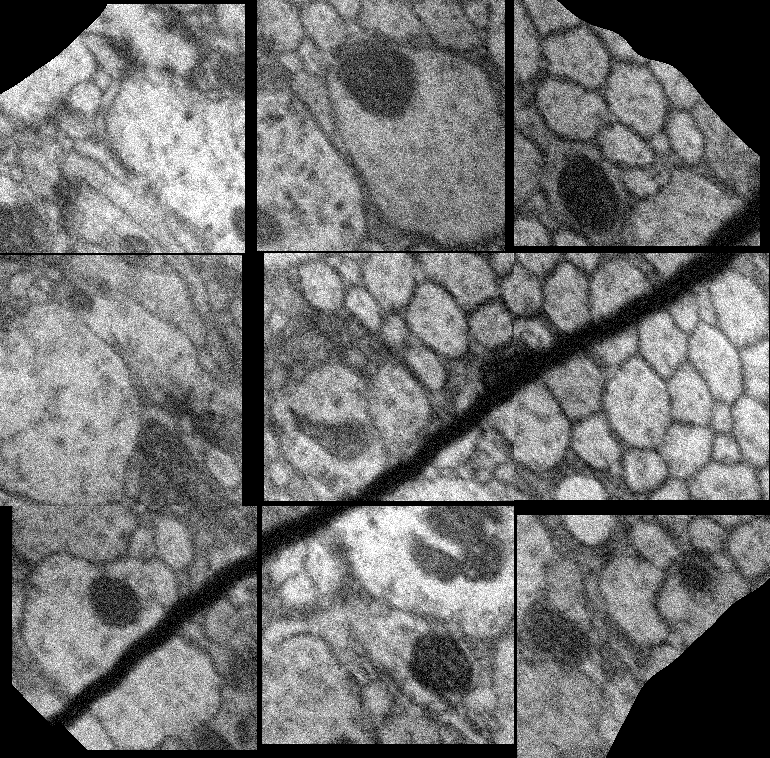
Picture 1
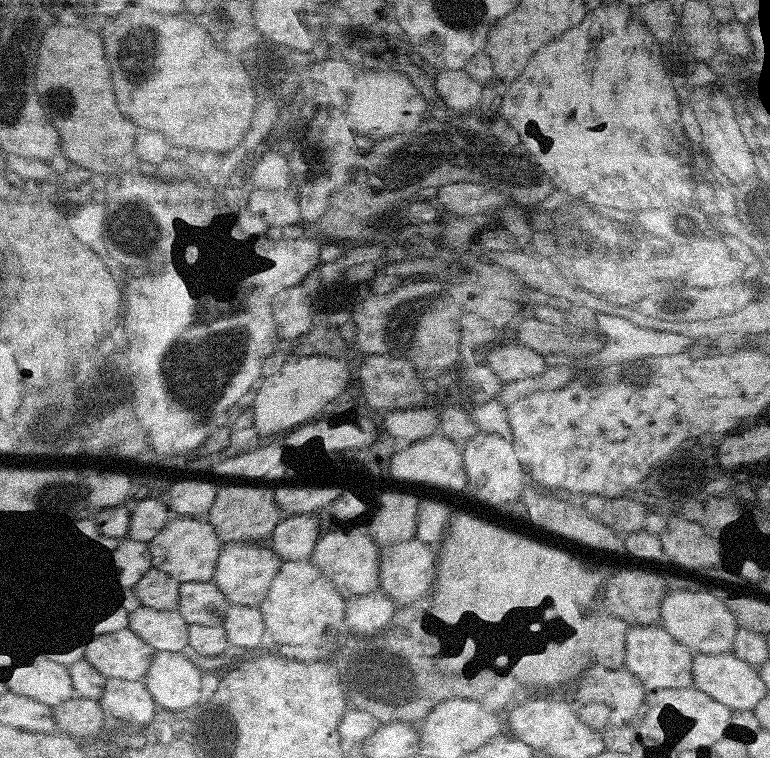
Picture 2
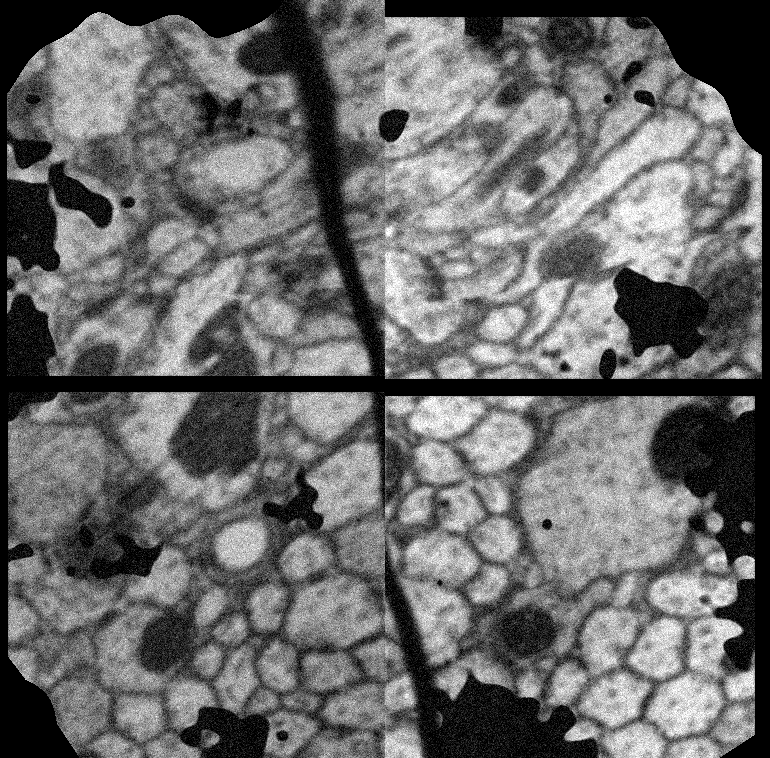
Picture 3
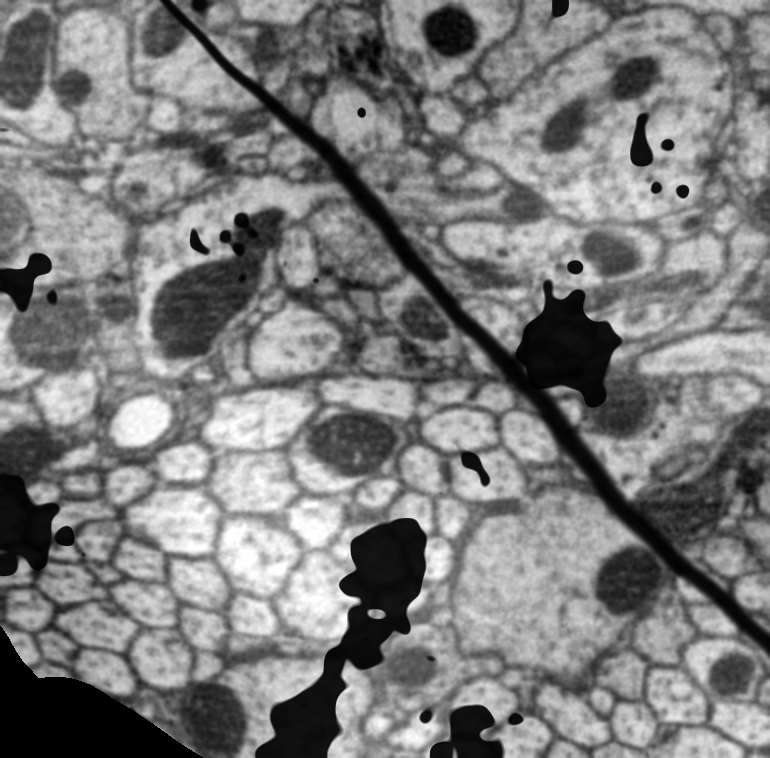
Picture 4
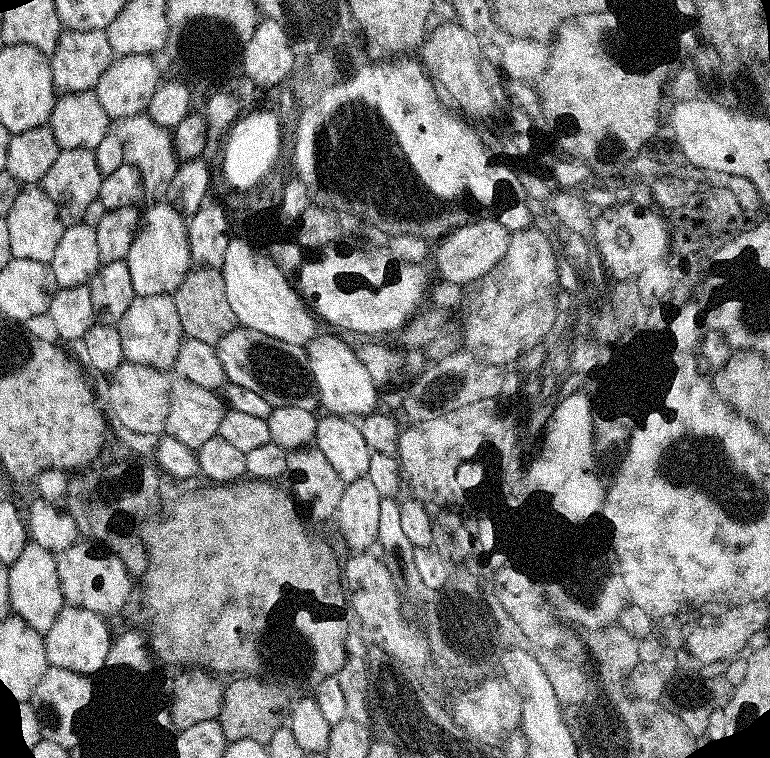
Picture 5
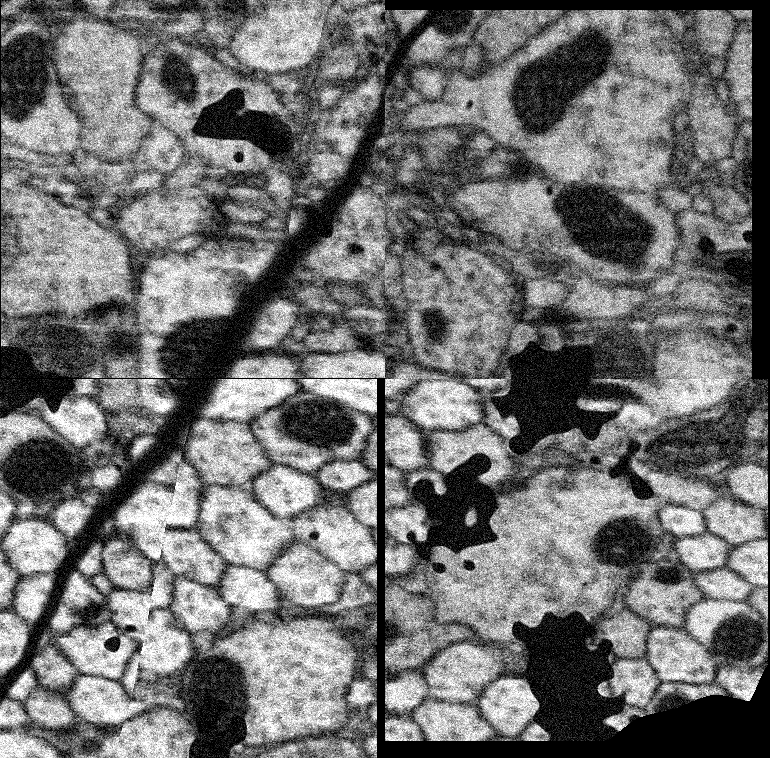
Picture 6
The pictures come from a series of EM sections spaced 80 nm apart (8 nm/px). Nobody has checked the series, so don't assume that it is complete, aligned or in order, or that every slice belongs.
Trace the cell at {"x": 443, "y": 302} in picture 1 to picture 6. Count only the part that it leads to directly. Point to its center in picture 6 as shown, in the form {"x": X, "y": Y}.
{"x": 443, "y": 404}

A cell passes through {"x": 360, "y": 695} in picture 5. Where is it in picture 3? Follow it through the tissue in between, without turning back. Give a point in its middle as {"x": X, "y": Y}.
{"x": 701, "y": 364}

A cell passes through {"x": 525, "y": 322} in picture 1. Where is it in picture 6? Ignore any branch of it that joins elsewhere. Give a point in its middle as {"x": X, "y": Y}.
{"x": 344, "y": 475}

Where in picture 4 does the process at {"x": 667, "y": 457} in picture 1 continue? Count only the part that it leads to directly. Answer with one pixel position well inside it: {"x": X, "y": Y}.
{"x": 98, "y": 539}

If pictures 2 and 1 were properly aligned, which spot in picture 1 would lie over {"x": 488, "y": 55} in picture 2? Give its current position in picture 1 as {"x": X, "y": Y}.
{"x": 123, "y": 543}

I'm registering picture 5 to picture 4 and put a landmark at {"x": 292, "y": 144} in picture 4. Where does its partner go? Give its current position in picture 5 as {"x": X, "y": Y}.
{"x": 557, "y": 193}

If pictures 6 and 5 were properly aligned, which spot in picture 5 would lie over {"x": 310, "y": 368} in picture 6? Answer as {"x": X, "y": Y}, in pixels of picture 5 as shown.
{"x": 330, "y": 353}

